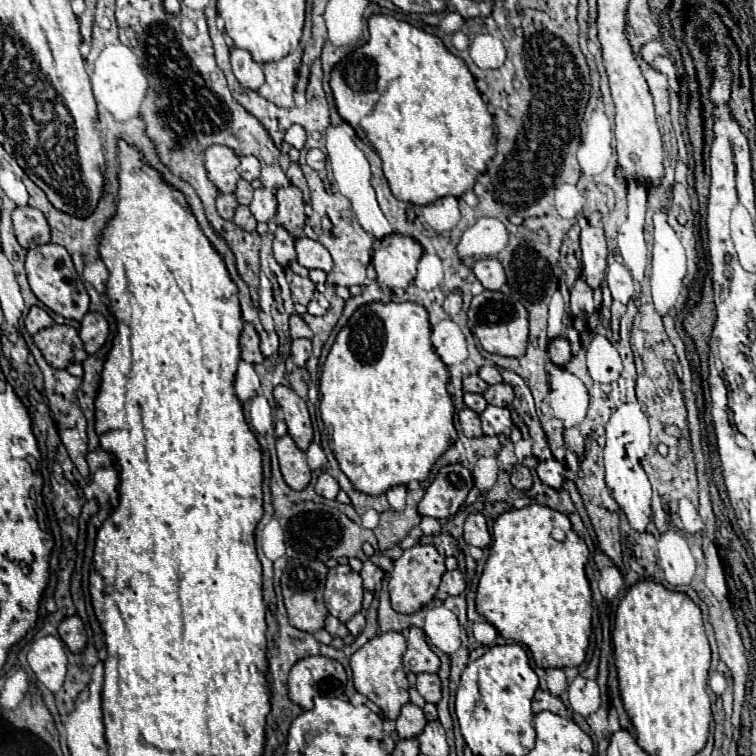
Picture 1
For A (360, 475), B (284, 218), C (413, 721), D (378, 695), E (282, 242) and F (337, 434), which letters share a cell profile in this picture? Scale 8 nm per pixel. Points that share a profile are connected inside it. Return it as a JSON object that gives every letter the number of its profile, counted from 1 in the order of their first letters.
{"A":1,"B":2,"C":3,"D":4,"E":5,"F":1}

